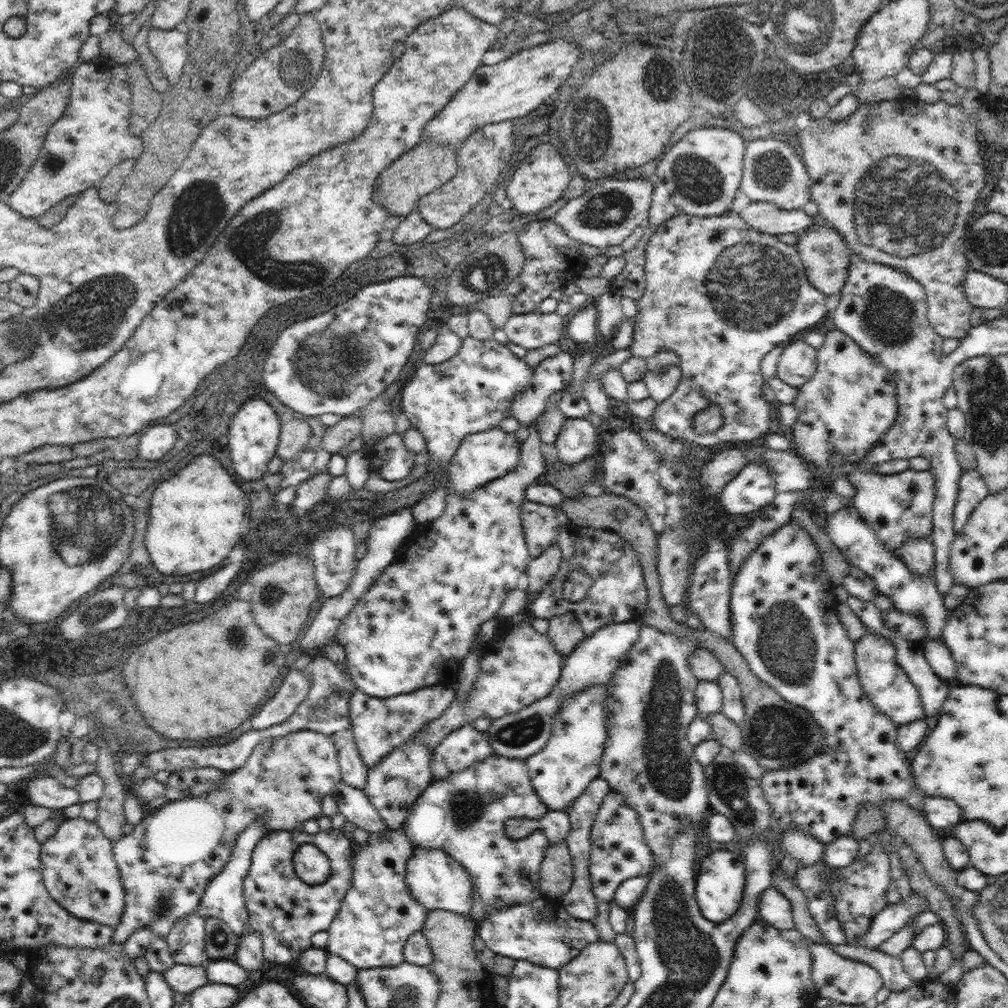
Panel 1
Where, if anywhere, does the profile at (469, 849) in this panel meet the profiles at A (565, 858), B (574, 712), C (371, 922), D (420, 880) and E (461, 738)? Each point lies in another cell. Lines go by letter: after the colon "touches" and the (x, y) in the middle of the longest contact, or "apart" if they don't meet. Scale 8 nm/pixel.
A: touches (538, 872)
B: touches (533, 786)
C: touches (407, 838)
D: touches (460, 864)
E: touches (463, 769)

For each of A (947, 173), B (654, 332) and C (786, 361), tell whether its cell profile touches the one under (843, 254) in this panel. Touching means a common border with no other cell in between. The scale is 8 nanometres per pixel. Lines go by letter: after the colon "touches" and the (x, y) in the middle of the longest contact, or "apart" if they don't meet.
A: touches (839, 233)
B: touches (806, 273)
C: apart

